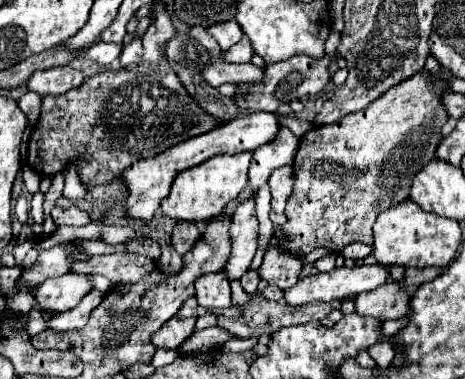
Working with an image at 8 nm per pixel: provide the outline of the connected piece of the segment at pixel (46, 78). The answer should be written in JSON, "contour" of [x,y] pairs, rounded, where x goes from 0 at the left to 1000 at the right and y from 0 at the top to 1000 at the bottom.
{"contour":[[[144,172],[144,177],[114,177],[105,187],[97,182],[88,193],[71,193],[71,203],[58,214],[58,230],[62,240],[75,240],[88,256],[97,256],[97,251],[144,245],[148,235],[174,224],[174,214],[183,214],[183,198]]]}

